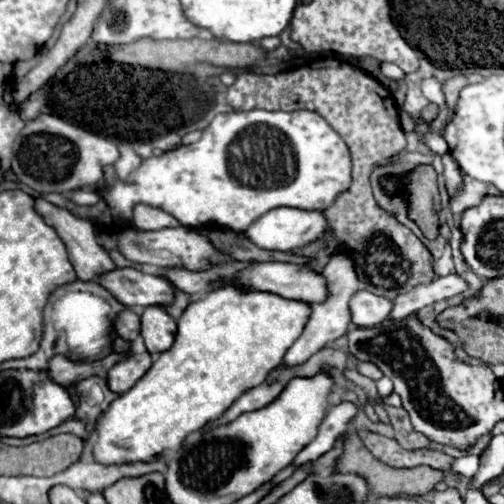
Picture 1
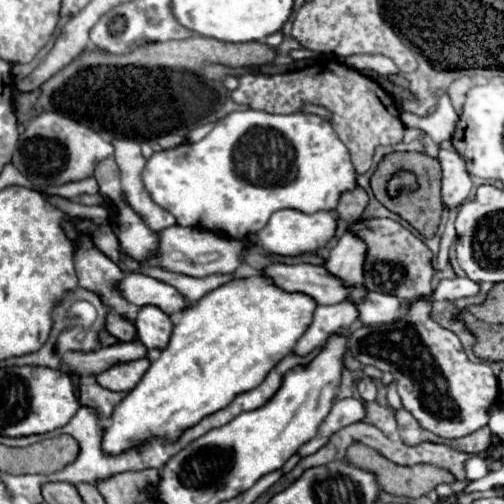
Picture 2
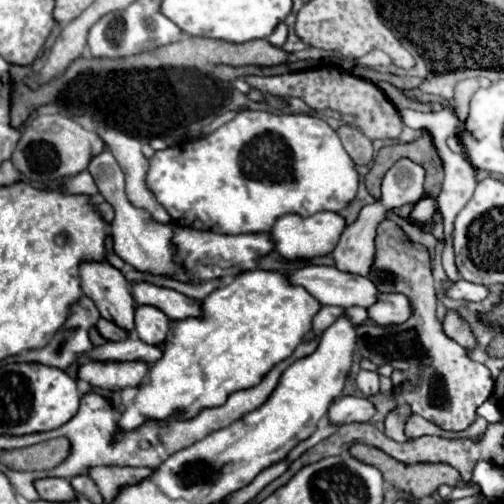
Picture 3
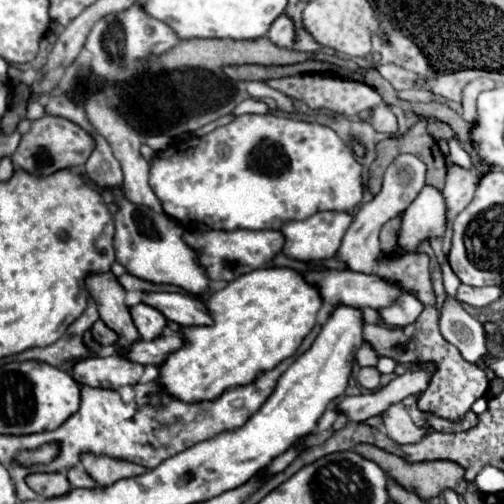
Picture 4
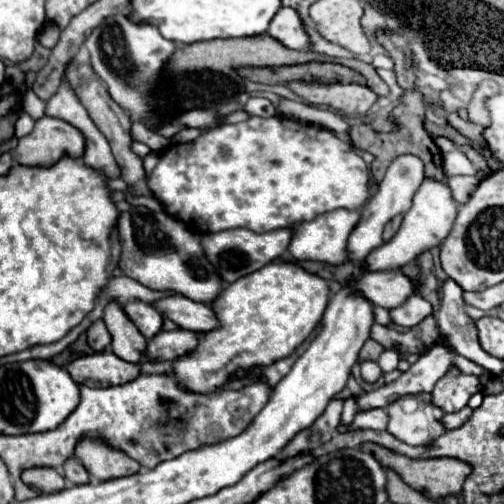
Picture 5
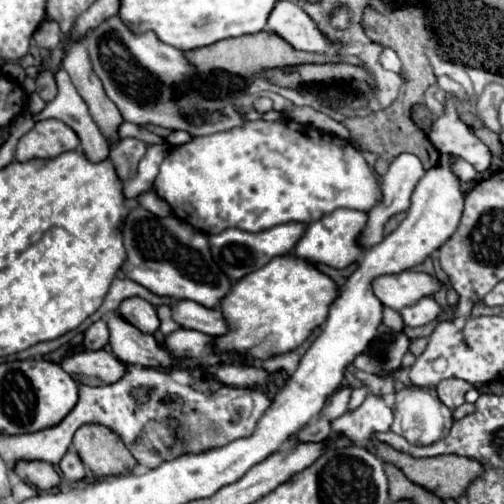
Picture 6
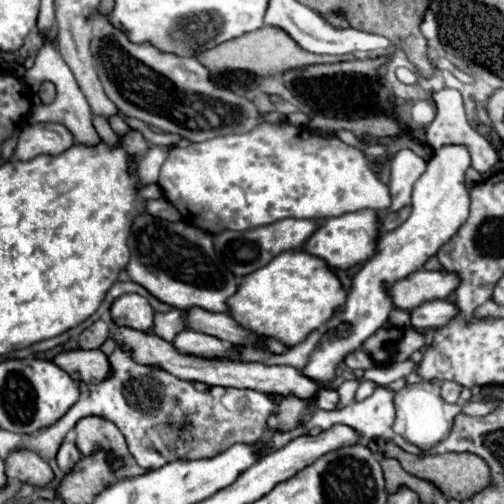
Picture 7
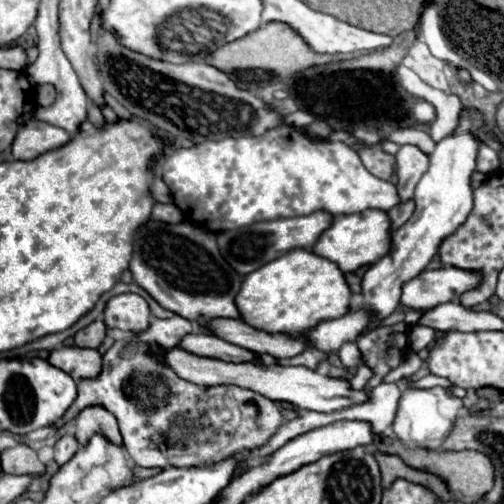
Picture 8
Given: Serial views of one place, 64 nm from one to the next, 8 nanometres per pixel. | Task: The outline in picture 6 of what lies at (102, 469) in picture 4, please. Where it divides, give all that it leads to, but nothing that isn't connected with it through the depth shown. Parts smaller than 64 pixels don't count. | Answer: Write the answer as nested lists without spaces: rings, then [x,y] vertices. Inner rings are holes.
[[[98,424],[82,426],[74,436],[72,448],[94,476],[126,474],[136,466],[134,456],[124,448],[120,438]]]

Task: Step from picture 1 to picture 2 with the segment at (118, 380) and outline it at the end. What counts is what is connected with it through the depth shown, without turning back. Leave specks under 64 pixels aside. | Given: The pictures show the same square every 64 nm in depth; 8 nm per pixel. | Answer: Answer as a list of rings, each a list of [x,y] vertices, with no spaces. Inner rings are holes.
[[[140,358],[140,360],[132,360],[132,362],[124,362],[124,364],[114,364],[112,368],[102,372],[100,376],[96,376],[96,380],[100,386],[104,386],[108,390],[128,392],[140,382],[140,378],[148,370],[148,366],[150,366],[148,358]]]

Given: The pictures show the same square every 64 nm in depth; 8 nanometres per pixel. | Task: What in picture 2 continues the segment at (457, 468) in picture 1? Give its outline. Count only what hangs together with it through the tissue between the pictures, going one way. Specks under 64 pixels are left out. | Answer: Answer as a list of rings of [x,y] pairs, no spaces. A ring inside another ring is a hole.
[[[470,456],[464,462],[464,470],[466,470],[468,480],[480,480],[480,478],[484,478],[488,474],[488,468],[484,464],[484,458],[480,458],[480,456]]]

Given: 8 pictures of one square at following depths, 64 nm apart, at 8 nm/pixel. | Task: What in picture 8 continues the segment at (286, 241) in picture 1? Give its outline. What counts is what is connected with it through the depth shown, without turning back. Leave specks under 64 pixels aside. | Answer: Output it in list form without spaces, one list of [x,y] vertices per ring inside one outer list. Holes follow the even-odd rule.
[[[380,210],[336,216],[332,220],[330,228],[326,228],[318,236],[316,244],[312,246],[314,254],[328,258],[338,268],[342,268],[342,272],[354,272],[360,266],[372,264],[372,262],[380,260],[380,256],[384,256],[384,252],[388,252],[388,250],[390,250],[390,220]]]

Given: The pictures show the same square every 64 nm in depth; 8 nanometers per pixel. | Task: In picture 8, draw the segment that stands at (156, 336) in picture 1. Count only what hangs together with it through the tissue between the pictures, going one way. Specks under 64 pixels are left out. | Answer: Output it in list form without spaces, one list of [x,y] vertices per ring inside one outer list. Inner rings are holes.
[[[138,294],[114,296],[104,310],[104,322],[108,328],[120,328],[130,332],[144,332],[150,324],[148,302]]]

